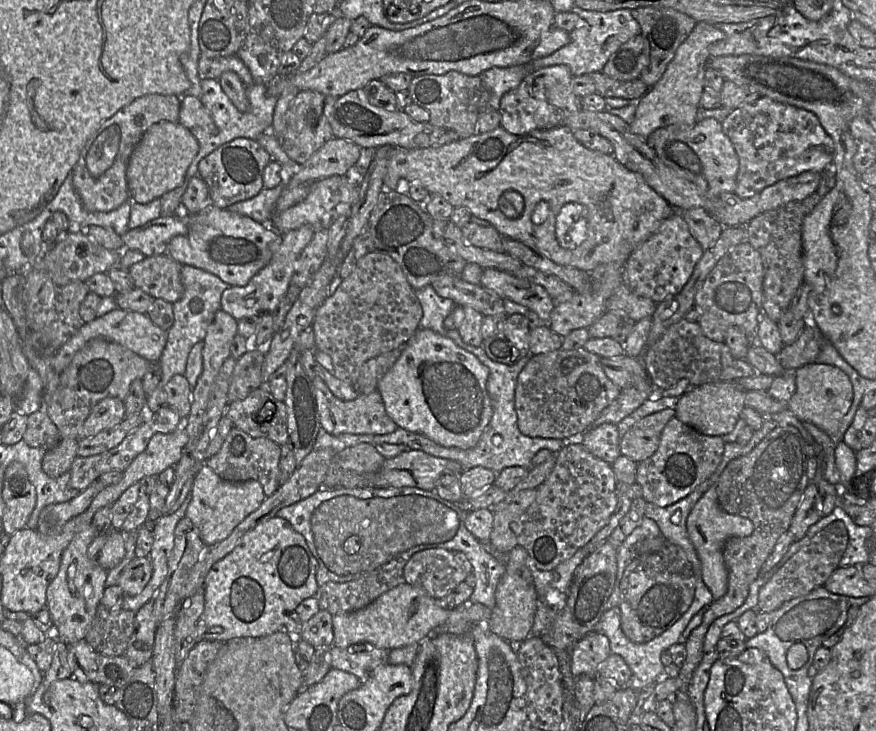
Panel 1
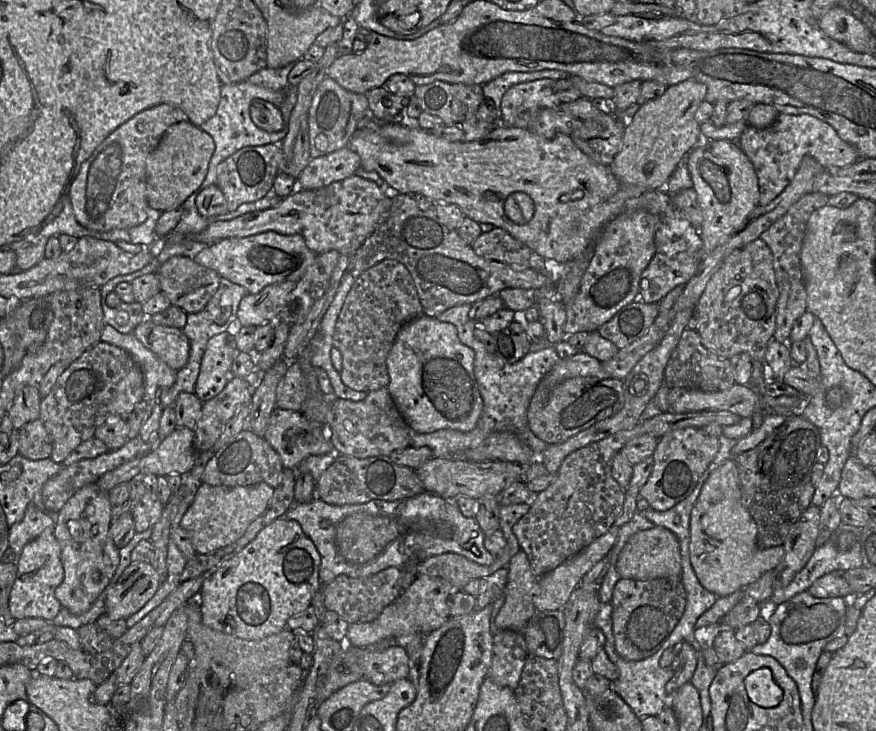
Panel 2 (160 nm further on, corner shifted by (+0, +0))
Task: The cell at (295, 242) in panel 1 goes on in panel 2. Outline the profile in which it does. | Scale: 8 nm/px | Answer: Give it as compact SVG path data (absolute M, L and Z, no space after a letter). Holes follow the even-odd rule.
M284 281L266 286L257 294L248 293L239 304L237 320L243 326L259 326L276 321L295 282Z

